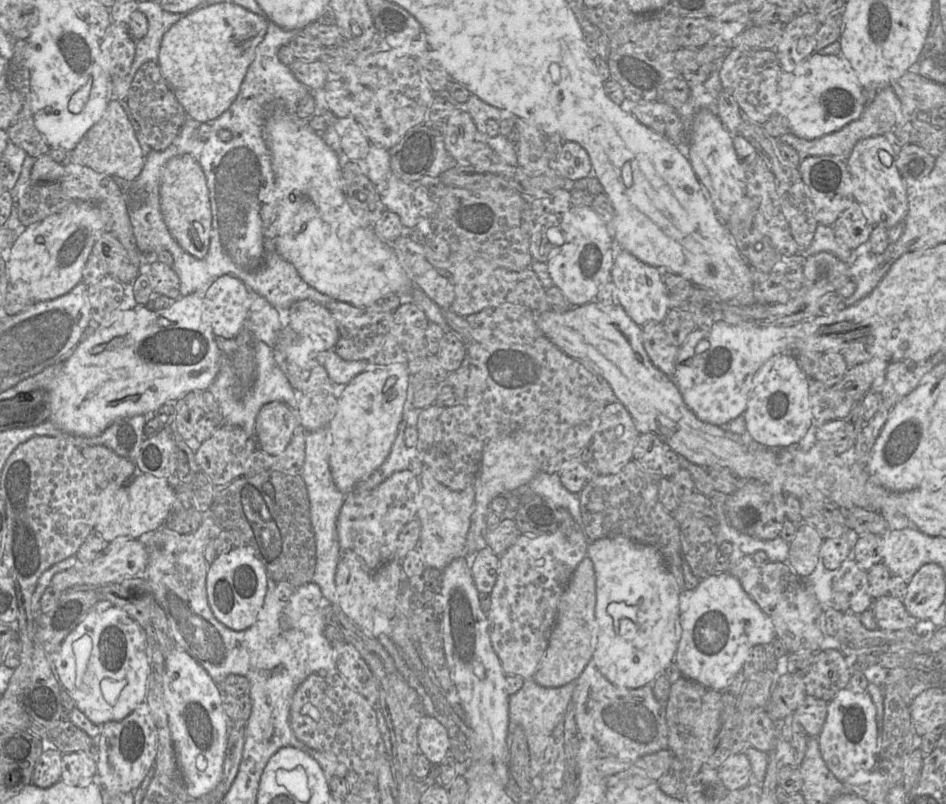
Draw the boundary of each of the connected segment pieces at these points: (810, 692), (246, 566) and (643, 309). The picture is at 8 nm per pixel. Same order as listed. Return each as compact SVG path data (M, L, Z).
M818 651L815 661L803 677L806 695L829 702L840 690L848 687L850 677L845 657L840 651Z
M249 545L234 547L229 553L217 556L208 566L206 578L208 604L215 618L234 631L243 631L251 627L256 622L264 604L267 592L267 577L268 572L265 566Z
M620 250L612 265L611 282L615 287L616 302L642 328L650 322L663 322L670 310L668 292L657 267L648 265L627 251Z

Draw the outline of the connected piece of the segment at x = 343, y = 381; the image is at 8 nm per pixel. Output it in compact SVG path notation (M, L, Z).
M331 349L326 353L323 366L325 367L330 380L338 388L338 397L339 390L343 389L343 387L347 385L355 376L377 367L377 365L372 363L372 360L344 360L336 354L334 349Z

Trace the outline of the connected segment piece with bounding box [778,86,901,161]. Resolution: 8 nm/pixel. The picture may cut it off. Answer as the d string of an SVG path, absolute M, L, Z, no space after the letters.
M888 86L879 90L872 102L867 105L861 116L848 123L840 130L820 138L807 140L799 138L792 132L782 135L778 140L793 147L799 155L800 160L809 156L830 155L846 161L854 146L862 139L884 135L894 130L900 123L901 103L895 92Z

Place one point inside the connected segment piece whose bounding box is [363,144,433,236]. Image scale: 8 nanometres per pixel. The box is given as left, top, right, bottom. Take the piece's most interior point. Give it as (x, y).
(397, 196)

